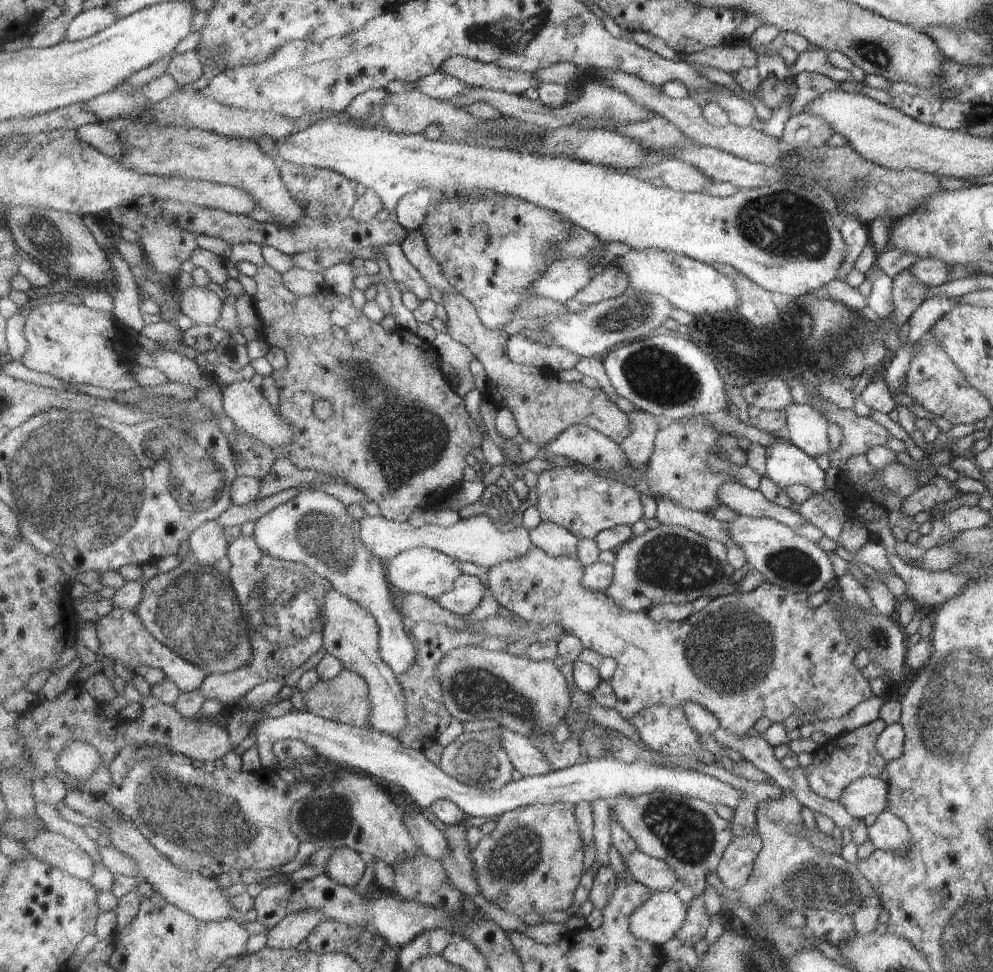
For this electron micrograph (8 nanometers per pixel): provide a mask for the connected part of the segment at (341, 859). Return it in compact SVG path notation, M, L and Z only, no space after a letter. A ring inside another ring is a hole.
M352 848L338 849L326 865L326 874L341 884L355 888L366 876L366 862Z

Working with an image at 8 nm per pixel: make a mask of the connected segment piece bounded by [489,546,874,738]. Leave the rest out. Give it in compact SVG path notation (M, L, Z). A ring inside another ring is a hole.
M536 546L532 548L530 554L518 558L518 560L510 560L510 562L502 562L498 566L489 570L489 588L497 599L499 604L506 609L509 609L511 613L515 613L521 619L528 620L529 622L556 622L560 626L564 626L566 632L570 632L573 636L577 637L583 648L594 650L604 657L611 657L618 663L617 671L610 680L612 687L616 690L616 694L619 698L619 704L617 707L620 715L627 721L636 718L640 712L644 712L646 709L650 709L656 705L674 706L674 708L684 707L684 704L688 702L696 702L698 706L706 708L710 711L716 719L719 720L719 725L738 736L738 738L744 738L747 736L747 732L751 728L755 728L755 725L759 722L762 716L766 716L770 720L771 724L783 723L785 719L796 715L796 718L800 720L800 724L806 724L810 720L830 720L830 719L841 719L844 716L850 714L854 708L858 707L864 700L872 698L874 692L870 687L869 680L864 678L860 669L854 666L854 656L860 649L860 644L856 640L850 640L844 632L842 632L842 626L840 626L840 608L832 602L824 602L822 606L818 608L810 608L808 606L808 594L804 593L792 593L786 591L770 582L765 581L760 584L758 588L752 590L752 592L746 593L734 593L732 595L722 595L721 597L713 599L708 606L706 606L700 612L685 620L679 622L670 622L670 620L663 620L661 622L654 622L650 618L648 611L644 612L630 612L622 606L618 606L614 602L614 598L610 598L606 591L594 592L590 588L586 588L582 582L584 582L584 574L586 574L587 567L581 562L580 559L572 558L572 556L566 557L554 557L547 554L546 551Z

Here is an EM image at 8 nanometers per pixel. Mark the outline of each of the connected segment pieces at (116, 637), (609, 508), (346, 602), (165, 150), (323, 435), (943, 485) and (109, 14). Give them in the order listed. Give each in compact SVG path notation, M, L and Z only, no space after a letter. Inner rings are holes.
M113 608L106 616L97 623L97 635L101 645L101 656L111 658L117 663L124 664L126 668L135 674L138 669L161 669L164 670L167 679L176 682L183 693L195 692L206 682L208 674L202 668L188 662L182 655L165 646L146 627L144 620L136 611Z
M576 463L566 468L551 468L539 476L533 495L545 522L556 522L572 532L579 540L598 539L606 530L634 526L645 521L642 496L636 488L624 482L598 475L594 468Z
M332 586L332 590L328 592L326 606L328 606L326 608L328 626L326 626L325 648L329 654L340 659L347 670L358 672L368 684L371 684L372 718L370 718L370 727L401 741L400 734L404 734L404 730L410 724L408 696L406 696L402 682L399 682L399 676L394 672L394 668L384 660L381 627L378 620L360 602L356 602L354 598L348 598L336 586Z
M134 127L119 134L126 148L126 156L120 160L126 168L138 170L148 176L184 178L230 185L248 192L256 204L268 214L274 214L274 222L280 226L298 226L308 217L304 206L292 196L285 183L277 159L265 154L257 141L246 138L228 138L210 130L195 127Z
M266 264L259 268L259 273L255 276L255 280L259 284L257 288L257 294L255 298L256 311L262 324L262 333L266 336L266 340L271 346L276 348L282 348L285 358L289 361L288 370L286 372L277 371L273 378L277 382L277 387L280 388L281 398L281 414L284 420L288 420L294 430L296 430L296 440L288 446L276 446L276 448L270 448L270 444L262 442L262 440L256 440L254 436L246 434L244 428L235 426L236 438L233 440L232 448L236 453L236 462L238 464L239 475L252 476L258 478L260 481L268 478L272 474L272 468L280 460L280 458L288 458L290 462L294 462L300 470L314 470L320 472L320 474L328 474L328 476L334 476L338 480L344 480L344 482L360 489L369 500L378 504L381 510L381 516L395 522L408 523L408 520L412 518L413 513L417 510L424 511L438 511L439 508L452 498L456 493L460 492L461 485L464 481L464 472L466 472L466 460L468 460L468 454L472 455L476 445L484 442L480 428L476 426L474 418L470 416L470 412L466 410L466 400L460 394L454 392L452 388L453 384L450 384L450 380L446 380L444 372L442 372L442 366L440 366L440 356L434 358L434 350L428 350L424 356L416 358L416 356L408 356L406 354L406 340L400 332L390 332L384 328L384 324L378 324L378 322L372 322L368 316L365 316L364 312L360 312L358 308L355 308L353 299L351 296L338 295L331 287L325 289L321 294L317 296L298 296L294 294L288 286L286 286L285 274L274 270L272 266ZM318 400L329 401L332 404L333 414L329 420L321 420L316 416L314 412L314 404Z
M935 476L928 484L918 488L914 494L910 494L903 501L901 512L906 516L923 515L930 508L952 500L960 494L964 493L959 492L953 483L940 476Z
M104 5L88 11L83 11L66 30L66 41L85 40L100 34L121 20L114 6Z

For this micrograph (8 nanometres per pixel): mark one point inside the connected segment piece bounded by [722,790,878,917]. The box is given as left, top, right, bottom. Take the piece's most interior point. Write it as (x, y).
(791, 873)

